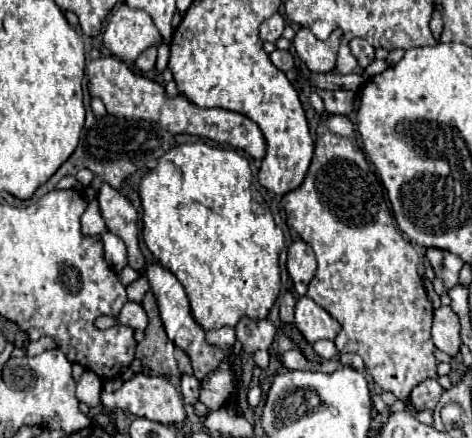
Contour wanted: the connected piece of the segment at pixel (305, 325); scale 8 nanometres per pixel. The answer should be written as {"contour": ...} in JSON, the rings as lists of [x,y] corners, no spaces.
{"contour":[[[308,296],[296,302],[296,320],[294,322],[308,342],[316,342],[322,338],[332,340],[342,330],[340,322],[332,318],[322,306],[318,306]]]}

